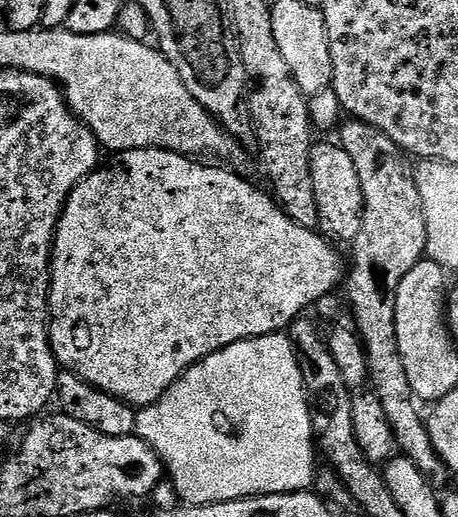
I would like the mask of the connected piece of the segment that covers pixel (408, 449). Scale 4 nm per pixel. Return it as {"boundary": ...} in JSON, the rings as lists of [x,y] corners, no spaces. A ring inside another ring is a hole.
{"boundary":[[[346,120],[341,123],[341,130],[340,144],[348,156],[352,156],[356,172],[360,172],[366,205],[360,236],[356,236],[352,243],[354,263],[349,263],[348,281],[344,286],[350,293],[353,325],[366,350],[369,381],[378,385],[378,399],[384,404],[384,412],[388,412],[388,424],[392,424],[397,449],[415,465],[431,468],[439,465],[440,459],[430,439],[427,419],[418,411],[419,403],[412,392],[412,384],[408,382],[408,372],[404,370],[396,338],[396,292],[400,280],[412,272],[416,263],[423,261],[426,252],[426,221],[414,179],[415,167],[412,162],[410,166],[407,151],[367,122]]]}

